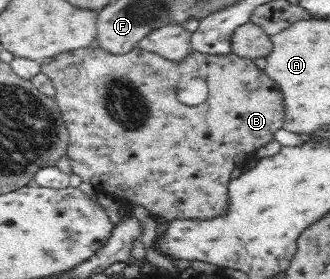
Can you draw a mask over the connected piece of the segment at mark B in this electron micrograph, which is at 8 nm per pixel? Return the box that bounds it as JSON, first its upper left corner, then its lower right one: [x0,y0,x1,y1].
[40,46,284,223]

